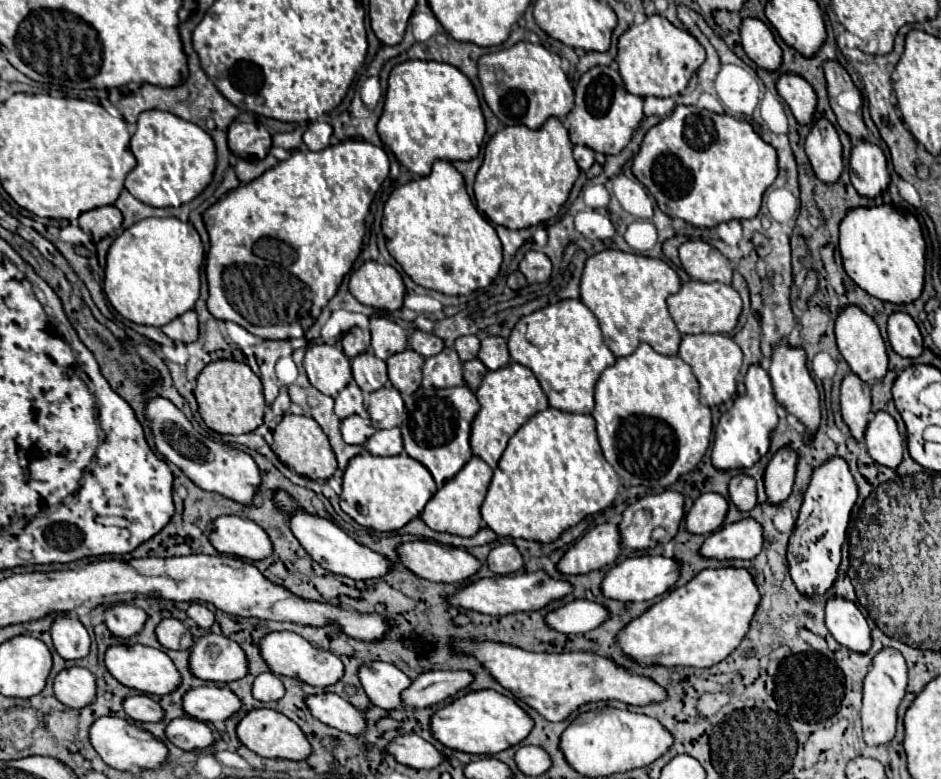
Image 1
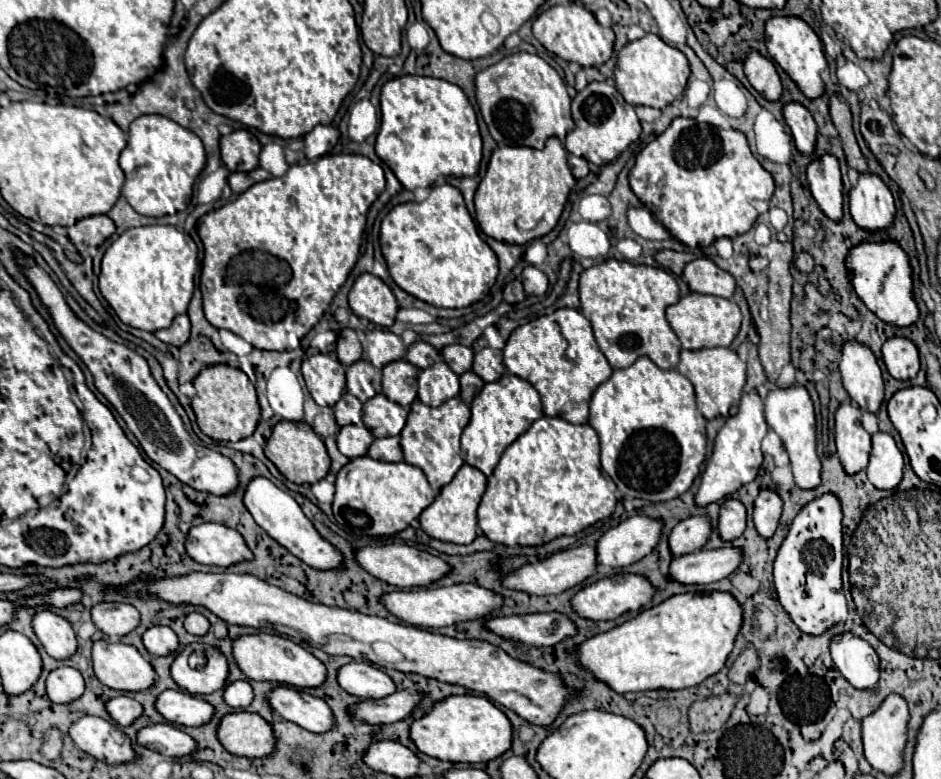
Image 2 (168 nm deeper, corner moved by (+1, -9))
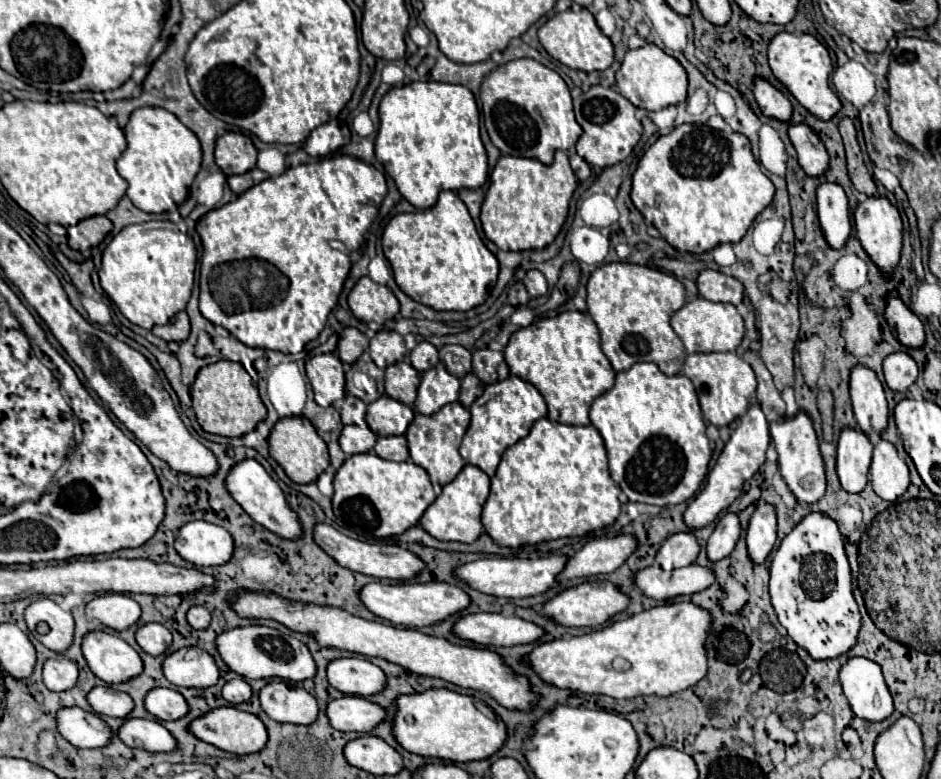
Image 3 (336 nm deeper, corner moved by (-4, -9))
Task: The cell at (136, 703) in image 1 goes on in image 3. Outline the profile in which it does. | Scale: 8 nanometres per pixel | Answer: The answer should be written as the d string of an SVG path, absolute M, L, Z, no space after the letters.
M95 686L87 694L87 702L93 712L101 716L115 716L125 718L133 710L133 700L125 696L125 692L113 690L111 686Z

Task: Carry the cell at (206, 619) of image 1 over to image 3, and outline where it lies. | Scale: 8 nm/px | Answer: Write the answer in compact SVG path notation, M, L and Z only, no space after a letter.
M191 606L189 612L187 612L187 622L195 630L205 630L209 626L209 622L211 622L211 614L203 606Z

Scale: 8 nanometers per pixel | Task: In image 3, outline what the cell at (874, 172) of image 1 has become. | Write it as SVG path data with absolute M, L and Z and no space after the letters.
M885 196L867 198L855 210L855 230L857 230L857 238L863 246L863 250L871 258L871 262L879 268L879 272L885 278L891 278L891 274L893 274L893 270L895 270L895 266L899 264L899 258L901 258L901 230L903 230L903 224L901 224L899 210L893 208L891 202Z

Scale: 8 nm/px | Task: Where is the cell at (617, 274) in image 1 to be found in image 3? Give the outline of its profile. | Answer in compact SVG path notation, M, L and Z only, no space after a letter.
M631 262L599 266L587 284L587 312L599 328L601 350L615 372L637 362L653 362L667 376L679 374L687 354L669 320L683 304L685 288L675 276Z

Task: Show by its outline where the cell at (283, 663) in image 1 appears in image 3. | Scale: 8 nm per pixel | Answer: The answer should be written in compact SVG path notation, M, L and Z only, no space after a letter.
M241 626L225 630L215 638L215 646L223 662L243 678L283 678L291 682L301 682L313 678L317 672L311 652L303 642L269 626Z

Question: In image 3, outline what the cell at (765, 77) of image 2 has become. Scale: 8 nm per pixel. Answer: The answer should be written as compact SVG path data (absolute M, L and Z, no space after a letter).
M755 80L753 94L755 94L755 100L757 100L763 116L779 120L779 122L789 122L789 118L793 114L791 102L775 86L771 86L767 80Z

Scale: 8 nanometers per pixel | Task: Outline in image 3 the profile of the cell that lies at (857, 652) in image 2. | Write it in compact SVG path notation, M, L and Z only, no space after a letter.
M851 658L841 668L843 694L857 718L883 722L893 714L893 698L885 686L881 668L867 658Z

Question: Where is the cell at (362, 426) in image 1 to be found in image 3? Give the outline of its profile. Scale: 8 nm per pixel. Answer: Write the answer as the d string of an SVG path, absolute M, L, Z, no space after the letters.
M345 426L339 436L341 450L349 456L373 450L375 442L377 442L377 436L367 426Z

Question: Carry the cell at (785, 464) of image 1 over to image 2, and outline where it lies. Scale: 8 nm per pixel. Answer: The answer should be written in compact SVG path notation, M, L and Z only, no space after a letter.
M762 488L756 502L754 502L754 514L752 520L756 524L756 530L768 538L776 532L780 514L782 514L782 498L774 488Z

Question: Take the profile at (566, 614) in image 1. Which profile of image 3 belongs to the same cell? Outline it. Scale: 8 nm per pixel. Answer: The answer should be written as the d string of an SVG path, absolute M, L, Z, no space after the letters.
M467 614L455 620L453 630L457 638L481 646L515 646L529 644L543 636L543 630L533 622L517 616L501 614Z

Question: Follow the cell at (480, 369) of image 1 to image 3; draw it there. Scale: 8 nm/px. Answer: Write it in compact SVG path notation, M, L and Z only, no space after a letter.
M467 374L463 380L461 380L461 396L459 396L459 402L469 408L473 404L473 400L477 396L481 396L483 392L483 384L481 380L475 376L475 374Z

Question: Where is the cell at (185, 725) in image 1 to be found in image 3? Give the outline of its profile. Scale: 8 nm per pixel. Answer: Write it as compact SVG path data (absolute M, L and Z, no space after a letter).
M127 718L117 730L117 736L129 748L143 748L147 752L173 750L173 736L169 736L169 730L163 728L157 720Z

